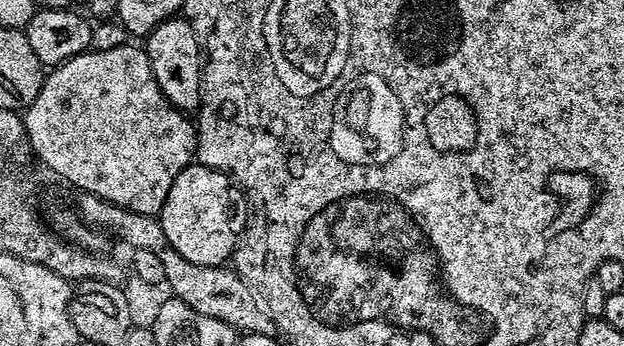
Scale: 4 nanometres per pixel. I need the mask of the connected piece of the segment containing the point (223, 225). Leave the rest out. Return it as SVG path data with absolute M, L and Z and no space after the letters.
M201 164L185 166L172 180L168 196L160 211L160 221L168 244L192 260L192 264L201 266L220 266L231 261L236 249L236 230L230 223L230 190L232 182L219 170L213 170Z

